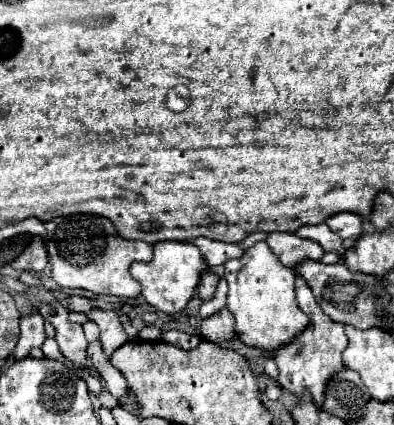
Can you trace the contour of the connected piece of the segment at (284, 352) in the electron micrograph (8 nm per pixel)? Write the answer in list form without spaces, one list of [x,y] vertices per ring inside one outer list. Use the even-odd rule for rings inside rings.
[[[301,276],[295,277],[295,292],[297,305],[303,313],[307,313],[311,325],[308,325],[304,333],[298,335],[293,342],[281,347],[273,359],[279,367],[279,383],[295,395],[301,395],[307,389],[313,395],[315,403],[321,407],[325,383],[329,381],[329,377],[333,377],[337,371],[345,367],[341,353],[347,347],[347,335],[341,323],[335,323],[333,319],[327,319],[327,315],[323,315],[323,309],[315,301],[311,287],[307,287],[307,281]]]

